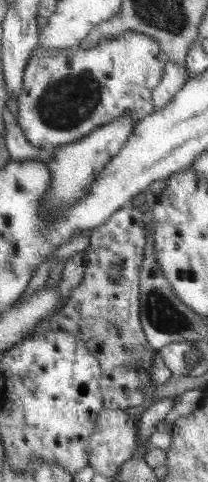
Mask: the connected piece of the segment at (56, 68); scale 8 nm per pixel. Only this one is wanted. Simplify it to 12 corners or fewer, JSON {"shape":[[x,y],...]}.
{"shape":[[122,33],[36,47],[16,99],[28,143],[80,140],[155,111],[167,61]]}

